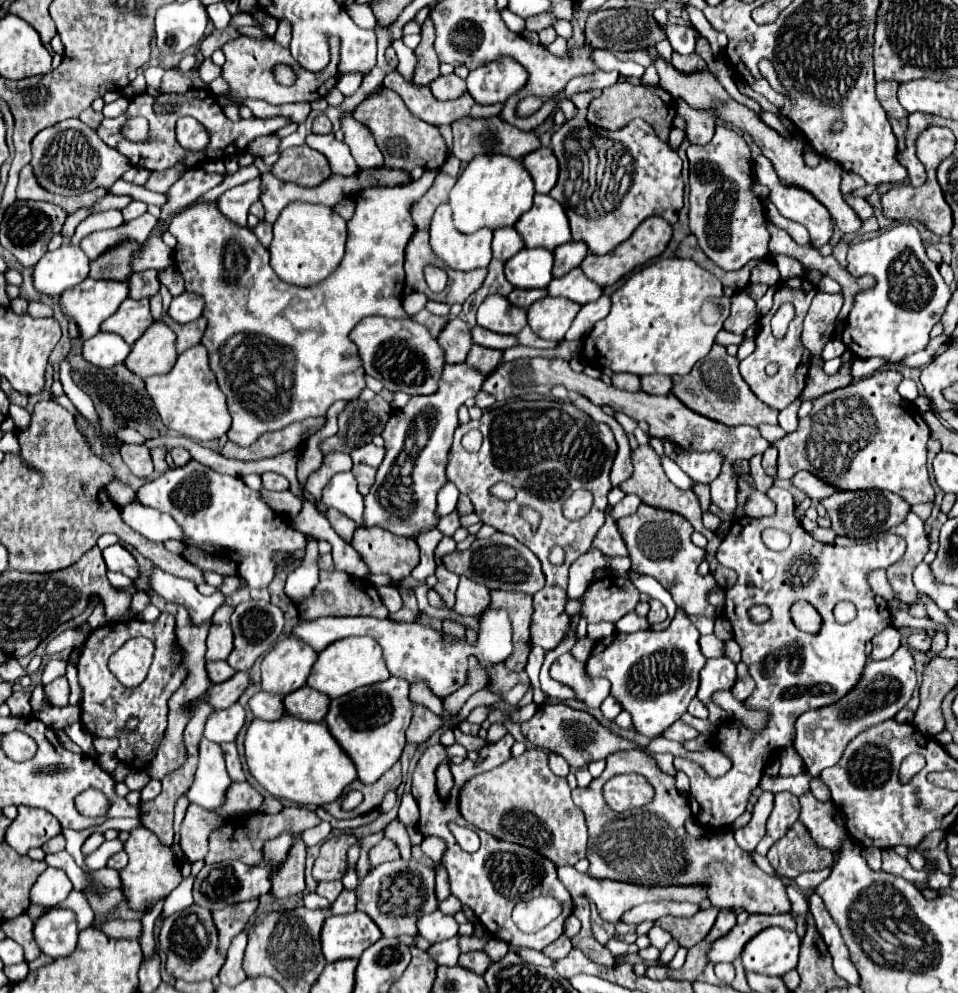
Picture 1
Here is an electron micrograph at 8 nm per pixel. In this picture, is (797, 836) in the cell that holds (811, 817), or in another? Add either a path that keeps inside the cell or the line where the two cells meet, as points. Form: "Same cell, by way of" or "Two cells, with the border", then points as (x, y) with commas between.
Two cells, with the border (799, 820), (808, 828), (810, 835), (817, 840), (818, 845), (833, 852)

